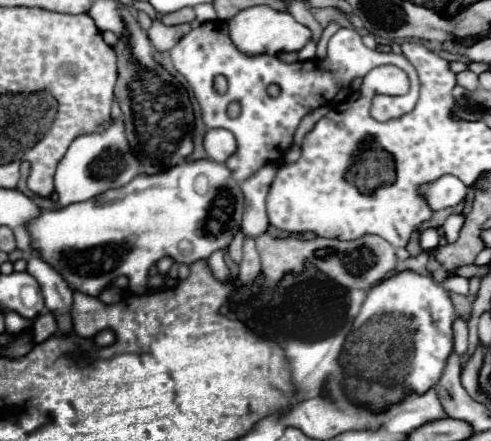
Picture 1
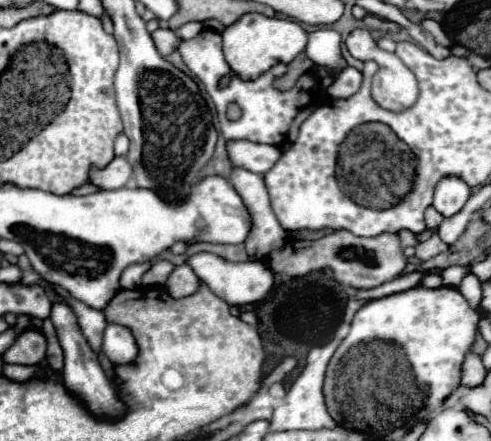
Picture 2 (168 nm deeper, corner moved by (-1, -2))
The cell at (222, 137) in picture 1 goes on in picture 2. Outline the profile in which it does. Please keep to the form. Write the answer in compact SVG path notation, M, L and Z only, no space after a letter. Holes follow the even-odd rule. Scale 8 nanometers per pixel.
M229 140L227 142L227 156L235 168L247 168L251 172L265 174L275 166L281 156L277 146L269 144L253 144L247 140Z

